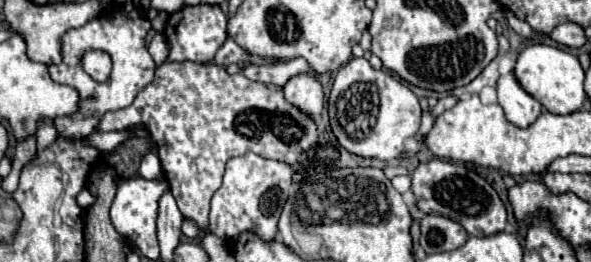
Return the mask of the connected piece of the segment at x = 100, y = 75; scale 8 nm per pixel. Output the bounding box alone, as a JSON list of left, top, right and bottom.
[83,52,111,82]

